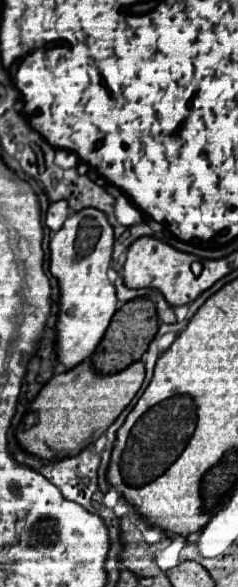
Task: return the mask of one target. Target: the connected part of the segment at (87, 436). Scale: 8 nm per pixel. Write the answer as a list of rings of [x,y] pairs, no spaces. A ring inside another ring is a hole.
[[[84,359],[76,367],[54,375],[38,393],[32,403],[32,411],[38,411],[38,423],[20,433],[20,445],[42,459],[62,459],[78,455],[84,447],[94,443],[126,409],[126,405],[140,391],[146,369],[142,361],[132,363],[116,375],[96,375],[92,361]]]

